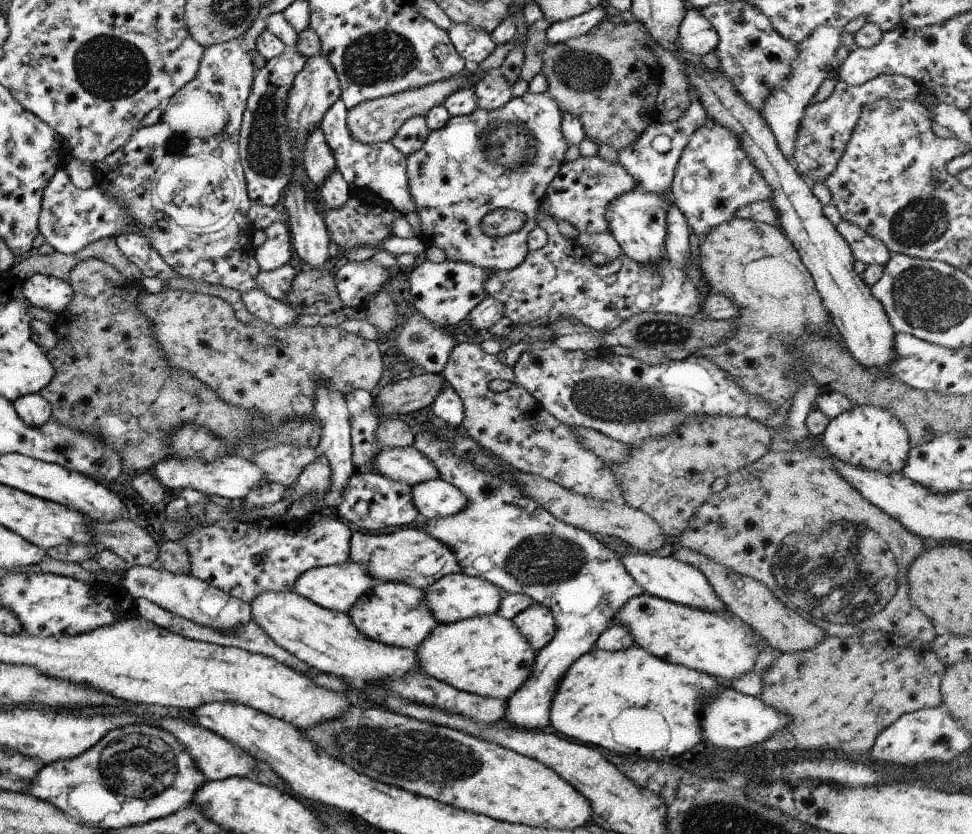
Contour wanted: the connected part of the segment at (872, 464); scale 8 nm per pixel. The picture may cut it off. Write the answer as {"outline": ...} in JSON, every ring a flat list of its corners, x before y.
{"outline":[[871,404,854,406,832,419,819,437,825,450,834,458,884,474,900,473,912,447,906,427,893,414]]}

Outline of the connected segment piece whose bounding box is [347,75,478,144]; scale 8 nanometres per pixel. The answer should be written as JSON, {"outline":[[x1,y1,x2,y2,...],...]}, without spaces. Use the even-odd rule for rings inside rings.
{"outline":[[454,75,452,78,430,83,419,89,412,89,389,97,382,97,357,104,347,109,347,127,355,141,362,144,385,143,394,138,395,132,413,116,426,116,433,106,443,104,446,97,462,87,472,87,478,76,463,77]]}

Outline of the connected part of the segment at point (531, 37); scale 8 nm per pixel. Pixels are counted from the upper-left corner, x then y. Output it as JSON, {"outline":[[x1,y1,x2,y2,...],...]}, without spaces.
{"outline":[[542,18,527,27,527,38,524,45,524,64,520,78,528,83,542,70,542,50,546,42,546,33,549,26,549,22]]}

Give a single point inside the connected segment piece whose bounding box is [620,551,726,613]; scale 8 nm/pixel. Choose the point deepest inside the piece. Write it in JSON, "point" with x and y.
{"point":[661,575]}

